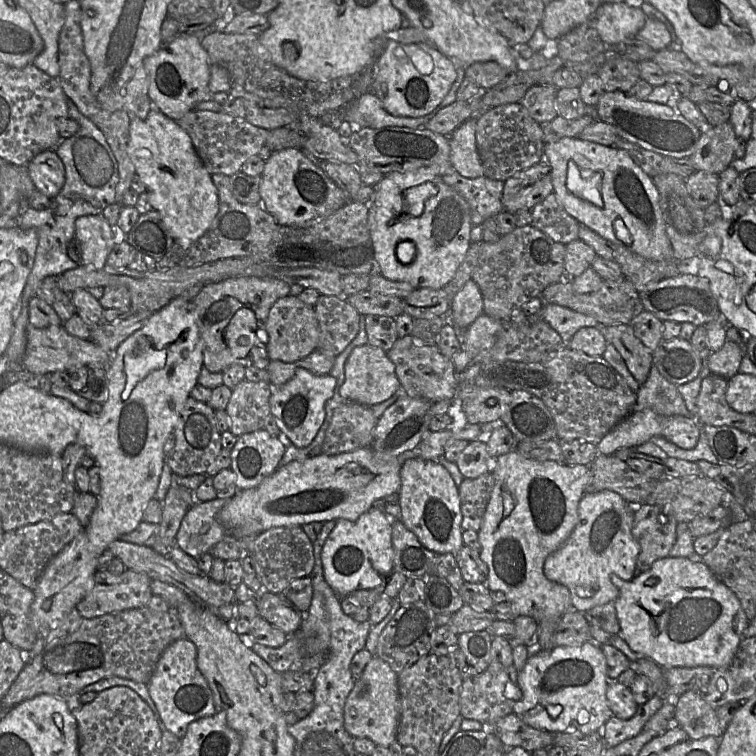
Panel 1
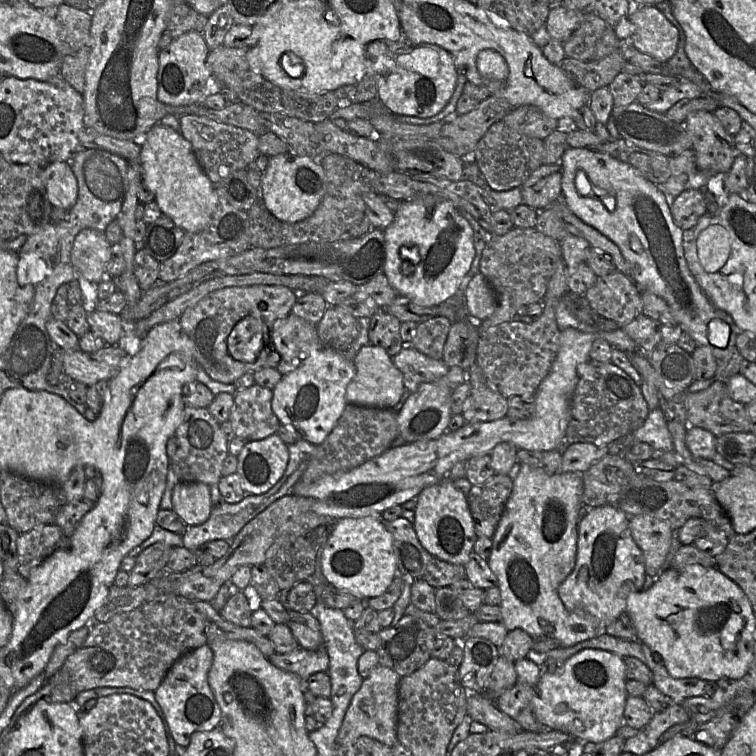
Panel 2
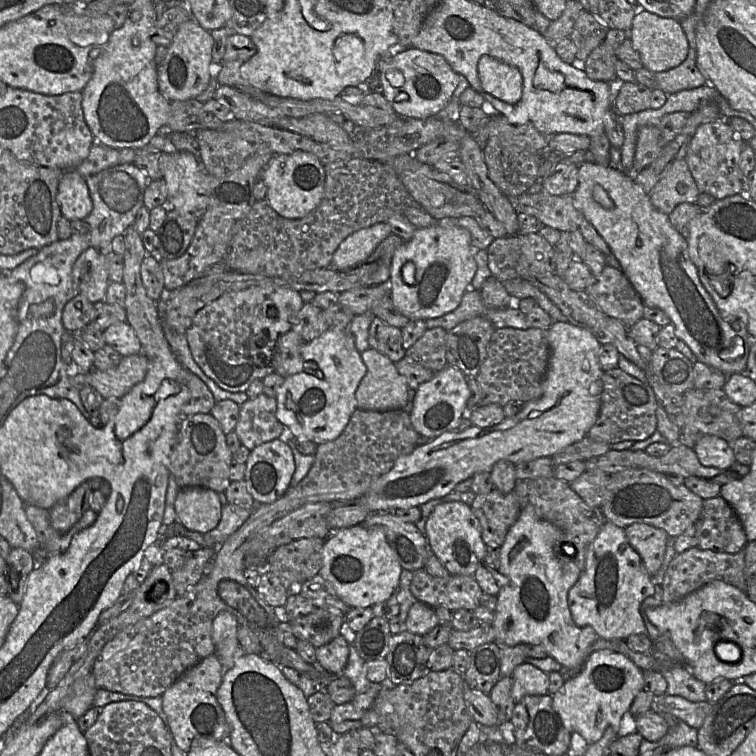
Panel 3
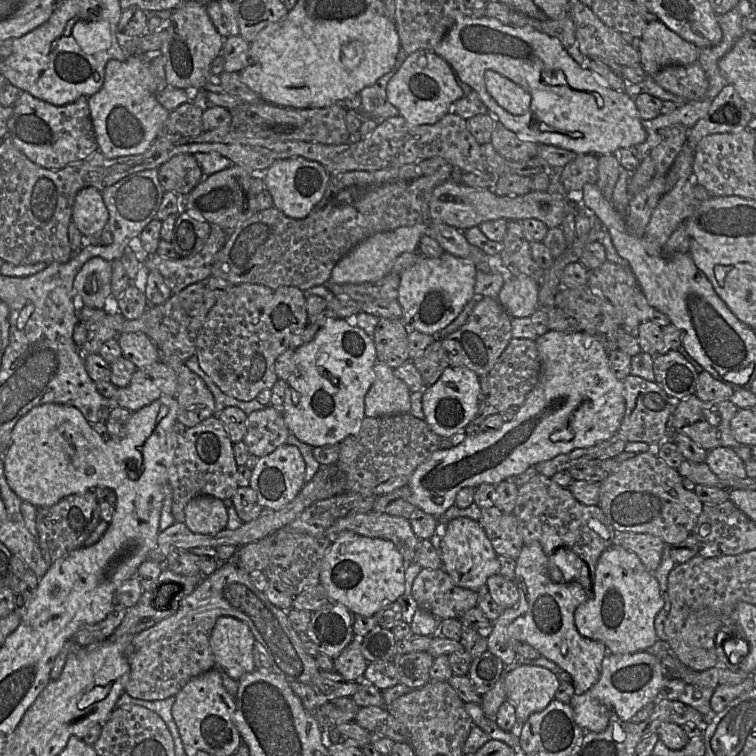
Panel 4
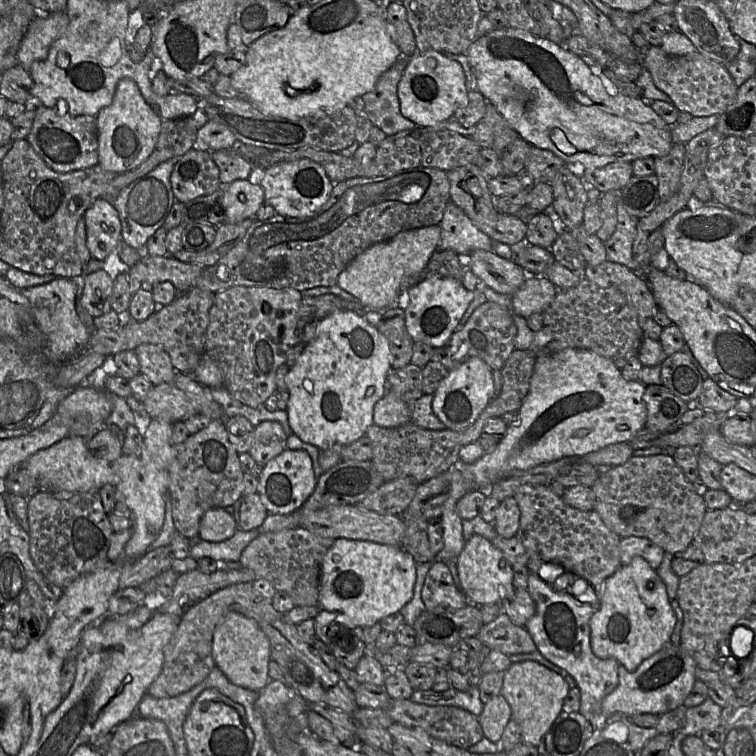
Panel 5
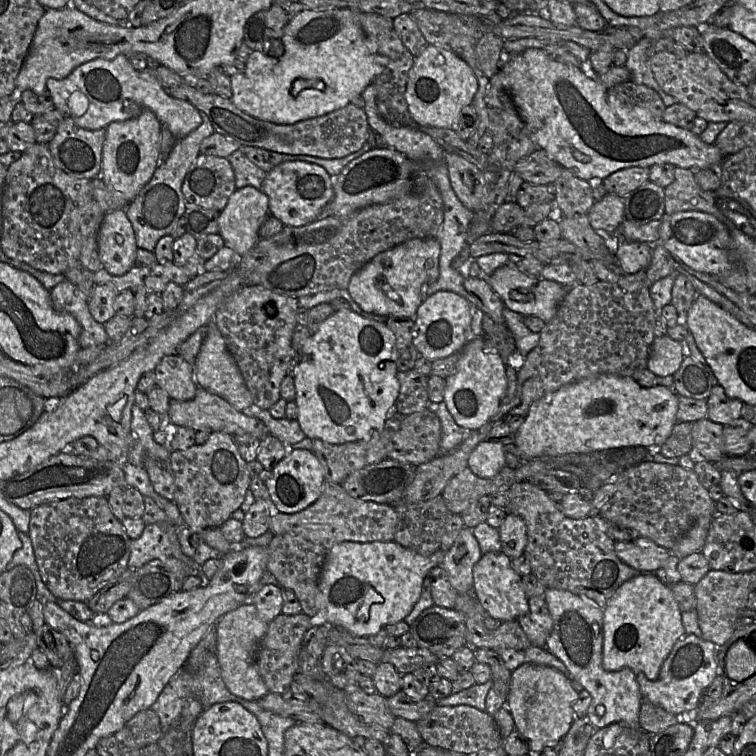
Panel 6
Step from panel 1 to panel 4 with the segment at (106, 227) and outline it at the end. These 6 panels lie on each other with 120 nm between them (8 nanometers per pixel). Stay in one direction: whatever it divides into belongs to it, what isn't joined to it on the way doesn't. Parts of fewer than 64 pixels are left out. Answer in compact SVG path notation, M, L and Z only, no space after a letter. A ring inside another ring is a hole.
M101 257L89 259L74 279L77 301L91 308L103 309L111 294L111 262Z

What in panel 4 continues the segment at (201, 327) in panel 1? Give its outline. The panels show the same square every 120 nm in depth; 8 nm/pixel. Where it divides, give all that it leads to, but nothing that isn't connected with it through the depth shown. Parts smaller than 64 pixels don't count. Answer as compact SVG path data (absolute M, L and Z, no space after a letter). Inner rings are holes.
M241 283L233 286L221 296L209 310L202 325L196 341L196 355L201 369L213 380L213 382L227 395L242 401L256 399L257 395L264 389L271 389L278 377L274 370L276 358L290 347L294 335L301 332L308 324L308 312L306 308L306 297L303 291L294 286L279 286L271 288L257 283Z

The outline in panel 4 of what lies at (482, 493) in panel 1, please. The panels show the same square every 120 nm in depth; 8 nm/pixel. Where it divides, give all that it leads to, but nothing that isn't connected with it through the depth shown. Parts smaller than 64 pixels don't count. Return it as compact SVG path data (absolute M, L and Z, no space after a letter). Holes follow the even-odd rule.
M495 505L481 508L481 513L479 522L496 553L517 559L525 543L514 514L503 512Z

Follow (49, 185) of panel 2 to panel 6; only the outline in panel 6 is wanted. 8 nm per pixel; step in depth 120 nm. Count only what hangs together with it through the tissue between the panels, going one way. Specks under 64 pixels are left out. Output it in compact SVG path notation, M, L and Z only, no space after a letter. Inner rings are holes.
M125 209L105 214L98 231L99 259L111 275L122 276L135 266L137 243Z

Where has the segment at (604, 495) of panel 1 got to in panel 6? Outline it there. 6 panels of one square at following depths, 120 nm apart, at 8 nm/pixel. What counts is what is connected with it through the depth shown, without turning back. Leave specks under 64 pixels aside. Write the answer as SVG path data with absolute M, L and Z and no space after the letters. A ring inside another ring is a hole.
M641 573L622 584L603 610L602 666L606 671L629 668L656 680L673 646L685 634L682 611L669 584L659 574Z

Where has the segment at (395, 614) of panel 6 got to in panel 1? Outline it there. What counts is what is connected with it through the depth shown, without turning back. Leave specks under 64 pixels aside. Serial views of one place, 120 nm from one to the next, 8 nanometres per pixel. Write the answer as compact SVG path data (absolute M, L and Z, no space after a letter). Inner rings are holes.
M370 508L356 520L341 518L327 538L322 550L324 576L339 596L381 585L394 569L392 519L386 512Z

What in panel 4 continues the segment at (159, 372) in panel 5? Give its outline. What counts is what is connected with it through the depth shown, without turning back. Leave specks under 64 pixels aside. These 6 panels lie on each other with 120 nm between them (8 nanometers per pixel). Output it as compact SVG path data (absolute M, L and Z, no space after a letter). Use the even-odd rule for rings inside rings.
M121 333L116 339L123 356L138 369L161 361L158 347L144 333Z

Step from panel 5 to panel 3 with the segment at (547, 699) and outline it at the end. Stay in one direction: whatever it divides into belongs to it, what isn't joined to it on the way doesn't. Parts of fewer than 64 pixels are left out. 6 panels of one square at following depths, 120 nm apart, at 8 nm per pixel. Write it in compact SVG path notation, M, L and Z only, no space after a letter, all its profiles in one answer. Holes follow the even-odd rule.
M523 662L512 674L512 697L519 702L527 695L544 696L549 694L549 677L546 672Z

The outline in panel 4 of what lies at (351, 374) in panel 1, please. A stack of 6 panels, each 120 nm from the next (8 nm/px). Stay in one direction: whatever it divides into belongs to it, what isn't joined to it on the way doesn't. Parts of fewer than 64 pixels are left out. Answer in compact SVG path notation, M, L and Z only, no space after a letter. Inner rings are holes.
M380 362L374 366L375 381L365 396L365 414L369 417L391 416L410 412L411 391L395 376L393 368Z

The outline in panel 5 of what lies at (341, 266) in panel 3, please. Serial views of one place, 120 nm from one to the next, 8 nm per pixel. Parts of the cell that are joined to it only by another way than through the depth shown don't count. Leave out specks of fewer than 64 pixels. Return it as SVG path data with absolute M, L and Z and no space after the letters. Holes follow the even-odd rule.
M431 225L398 233L394 237L375 243L358 254L340 273L337 285L354 295L370 310L384 312L396 308L402 289L411 283L406 281L422 272L440 242L440 225Z

